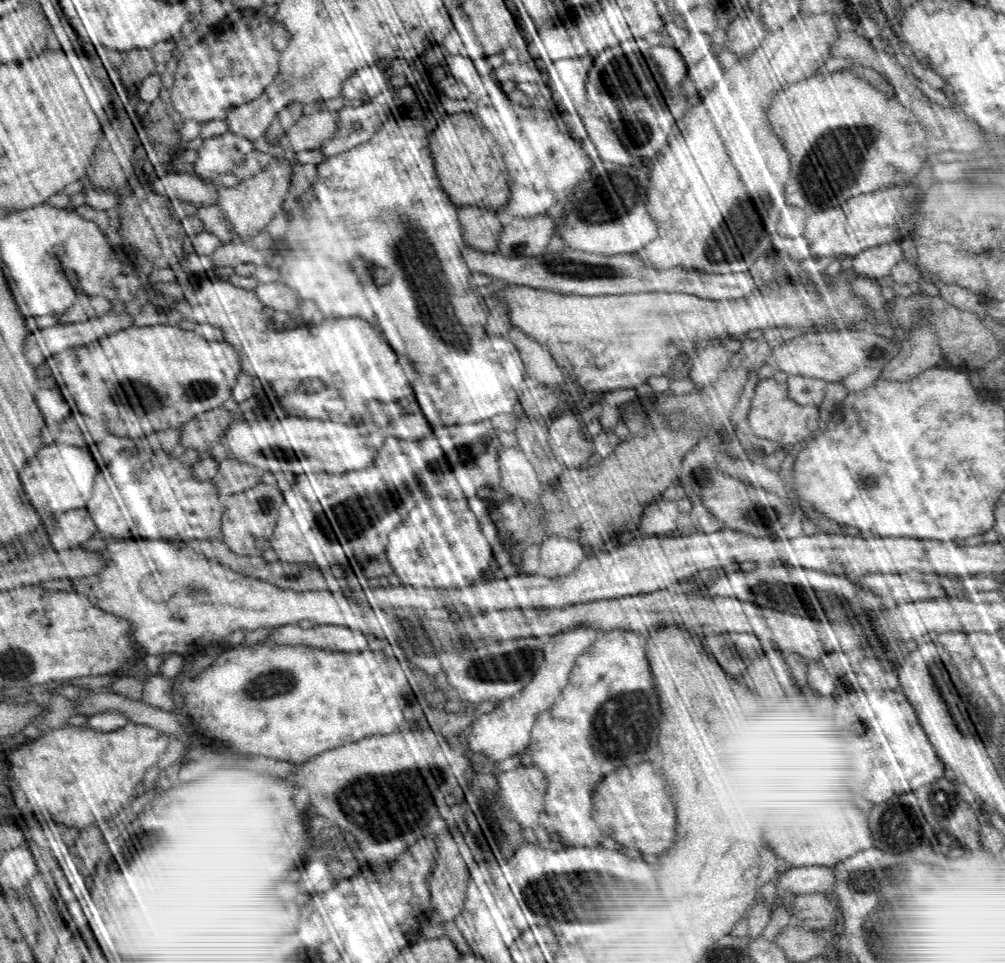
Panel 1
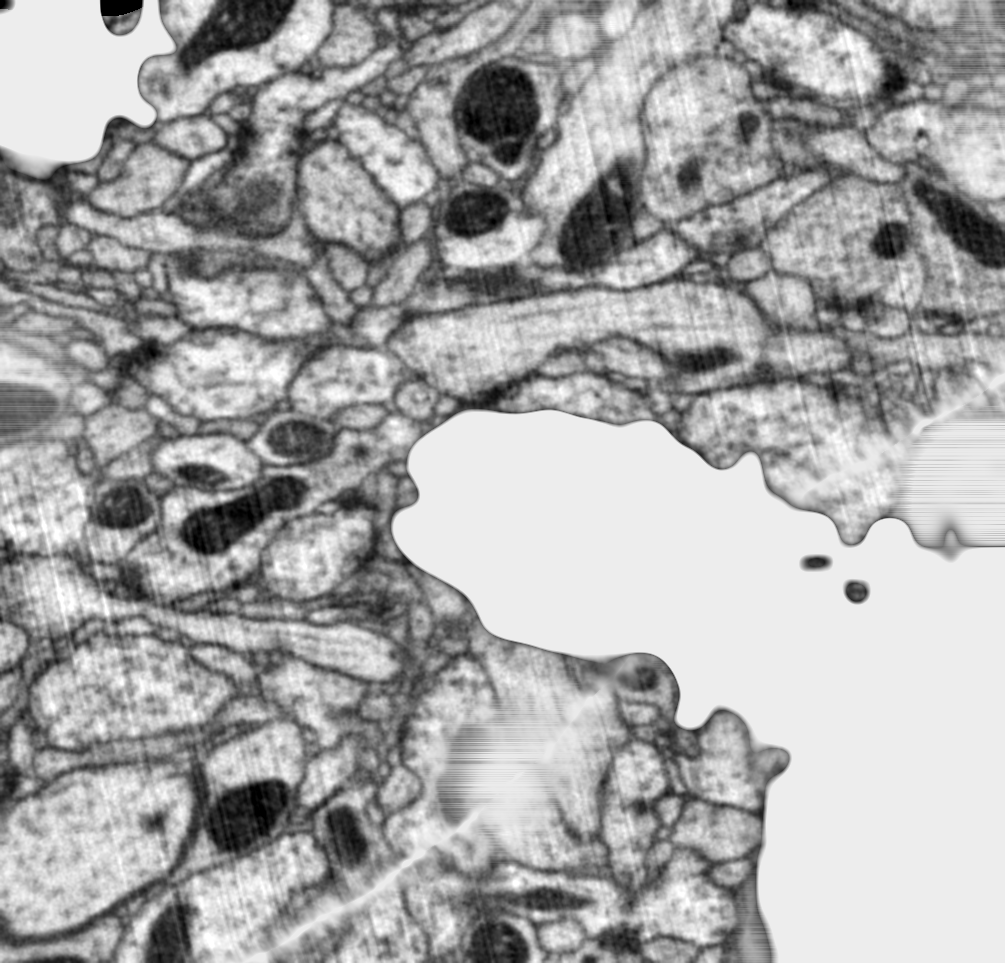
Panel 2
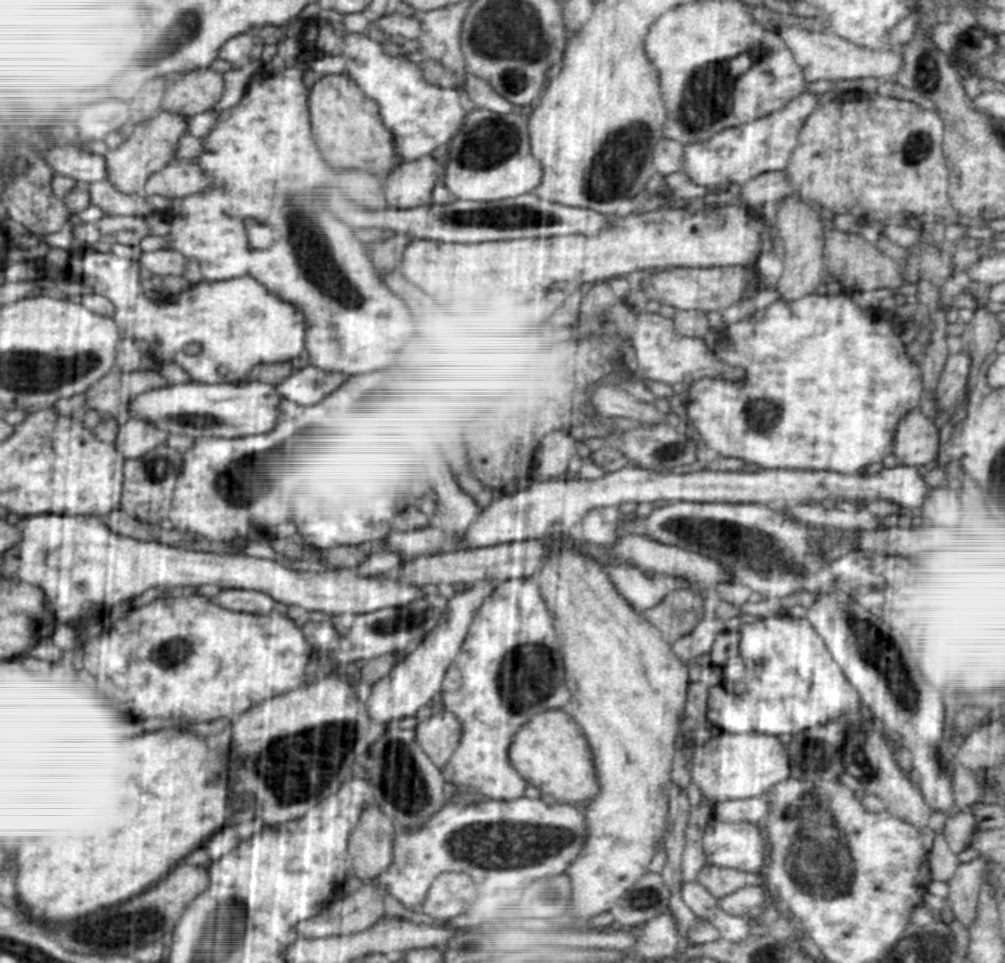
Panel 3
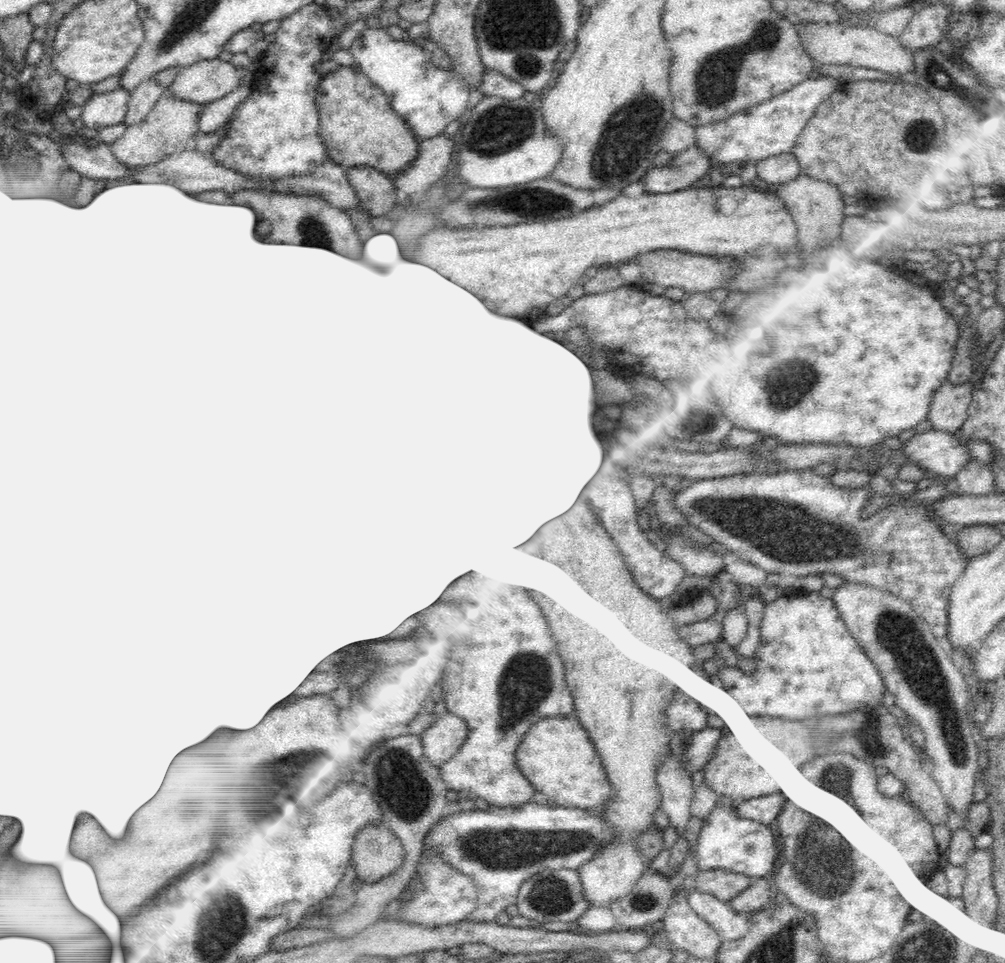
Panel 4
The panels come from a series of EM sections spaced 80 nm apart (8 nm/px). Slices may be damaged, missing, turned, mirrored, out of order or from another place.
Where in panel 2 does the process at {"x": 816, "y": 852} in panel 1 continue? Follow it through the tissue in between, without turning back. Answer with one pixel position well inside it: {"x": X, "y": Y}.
{"x": 721, "y": 834}

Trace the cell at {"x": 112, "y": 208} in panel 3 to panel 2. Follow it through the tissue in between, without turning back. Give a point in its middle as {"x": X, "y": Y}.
{"x": 107, "y": 253}

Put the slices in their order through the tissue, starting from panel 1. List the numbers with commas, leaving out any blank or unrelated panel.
1, 3, 4, 2

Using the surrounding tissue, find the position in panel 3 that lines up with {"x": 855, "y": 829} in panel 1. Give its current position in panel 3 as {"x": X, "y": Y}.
{"x": 767, "y": 762}

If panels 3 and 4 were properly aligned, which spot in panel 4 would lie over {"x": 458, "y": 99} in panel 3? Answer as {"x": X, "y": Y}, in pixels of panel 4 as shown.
{"x": 465, "y": 85}

